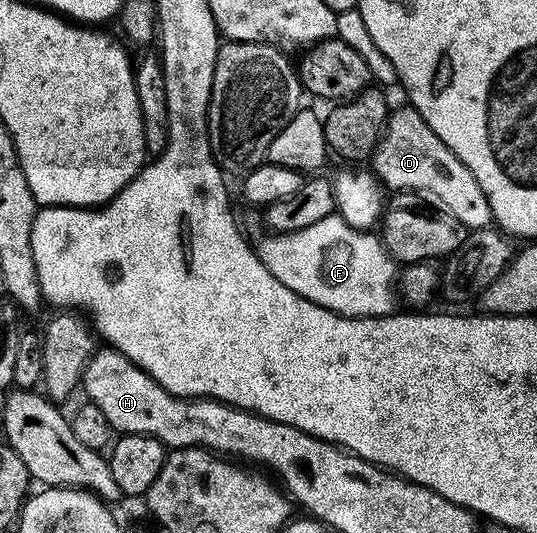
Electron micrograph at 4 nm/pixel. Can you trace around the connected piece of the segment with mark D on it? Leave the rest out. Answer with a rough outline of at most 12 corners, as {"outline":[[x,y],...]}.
{"outline":[[411,106],[370,162],[394,192],[428,192],[469,230],[493,223],[474,174]]}

